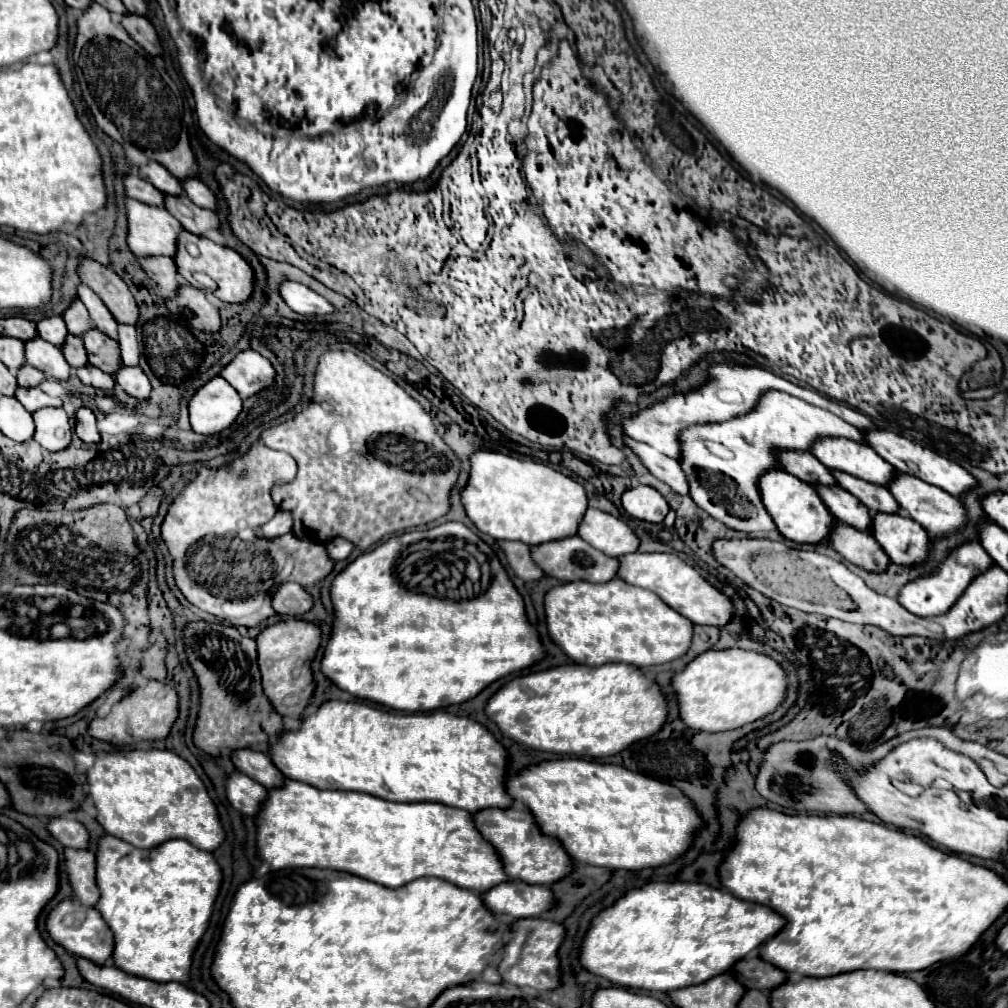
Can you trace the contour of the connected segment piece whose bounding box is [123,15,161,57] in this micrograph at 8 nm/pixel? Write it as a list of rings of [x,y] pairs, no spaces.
[[[125,15],[123,27],[127,29],[127,33],[129,33],[147,53],[151,53],[151,55],[155,55],[155,57],[161,57],[161,41],[159,41],[159,35],[157,35],[155,27],[153,27],[145,17]]]

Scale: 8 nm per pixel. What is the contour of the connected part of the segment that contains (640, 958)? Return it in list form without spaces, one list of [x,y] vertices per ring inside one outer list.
[[[647,883],[641,889],[629,891],[613,907],[603,911],[591,925],[583,945],[581,963],[595,975],[605,977],[617,985],[647,989],[647,991],[675,991],[691,987],[721,973],[727,973],[749,953],[759,951],[763,941],[769,941],[783,929],[783,917],[759,903],[743,901],[727,891],[705,883]]]

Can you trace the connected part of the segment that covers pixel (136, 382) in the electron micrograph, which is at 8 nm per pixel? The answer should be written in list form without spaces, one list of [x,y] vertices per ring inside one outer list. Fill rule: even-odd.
[[[123,367],[115,379],[117,385],[121,385],[131,397],[141,401],[151,397],[151,383],[141,367]]]

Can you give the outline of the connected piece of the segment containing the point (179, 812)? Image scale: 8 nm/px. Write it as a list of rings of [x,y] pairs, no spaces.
[[[155,749],[155,751],[131,751],[129,755],[109,753],[105,757],[97,757],[95,767],[89,769],[87,781],[91,787],[89,795],[93,797],[95,807],[99,811],[97,821],[103,825],[103,829],[109,835],[119,837],[139,849],[155,849],[153,845],[161,845],[163,841],[171,841],[171,837],[179,837],[189,841],[197,849],[213,853],[215,849],[221,847],[225,839],[219,811],[213,799],[209,797],[205,783],[185,759],[181,759],[171,751]]]

